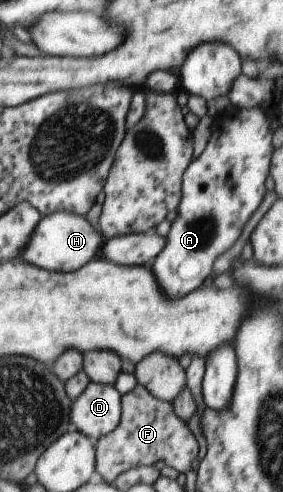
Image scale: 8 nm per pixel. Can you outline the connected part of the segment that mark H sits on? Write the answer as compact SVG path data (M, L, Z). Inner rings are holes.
M65 211L43 217L33 237L34 239L30 239L30 247L26 247L26 253L21 259L50 271L66 273L84 267L98 251L102 251L106 242L103 233L89 223L85 216Z

